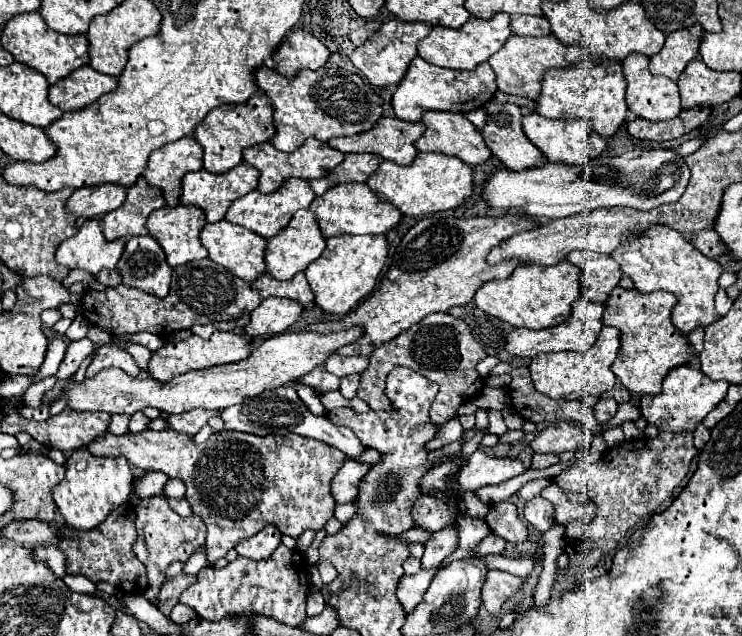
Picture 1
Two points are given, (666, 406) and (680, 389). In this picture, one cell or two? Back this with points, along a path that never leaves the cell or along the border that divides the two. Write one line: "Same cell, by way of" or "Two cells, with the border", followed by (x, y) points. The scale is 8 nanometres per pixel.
Same cell, by way of (678, 400)

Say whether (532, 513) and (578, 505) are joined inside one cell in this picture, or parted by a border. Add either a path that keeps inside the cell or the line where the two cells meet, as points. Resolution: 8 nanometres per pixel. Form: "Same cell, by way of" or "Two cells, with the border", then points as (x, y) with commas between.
Two cells, with the border (541, 495), (543, 496), (543, 498), (546, 498), (547, 500), (550, 500), (553, 503), (553, 506), (555, 507), (556, 523)

